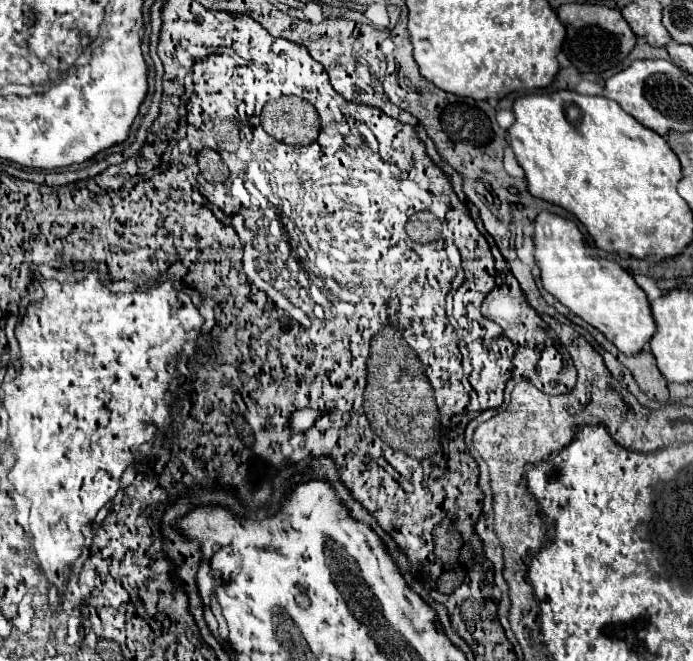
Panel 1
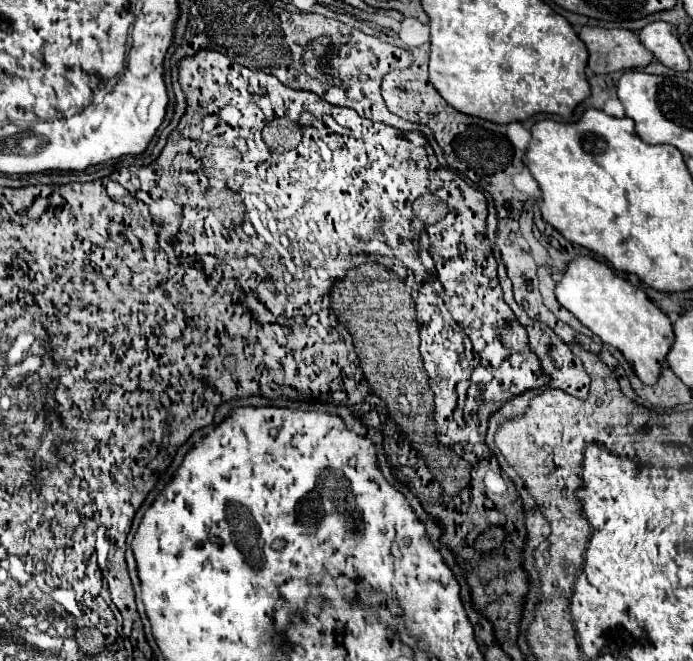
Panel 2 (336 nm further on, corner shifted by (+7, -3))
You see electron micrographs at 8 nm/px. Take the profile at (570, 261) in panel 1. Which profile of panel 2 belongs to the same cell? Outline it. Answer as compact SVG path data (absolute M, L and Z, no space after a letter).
M576 255L566 265L554 293L558 303L566 307L582 325L626 357L642 383L652 385L658 379L660 365L672 347L674 331L670 319L646 297L642 289L618 277L606 263L600 263L588 255Z

